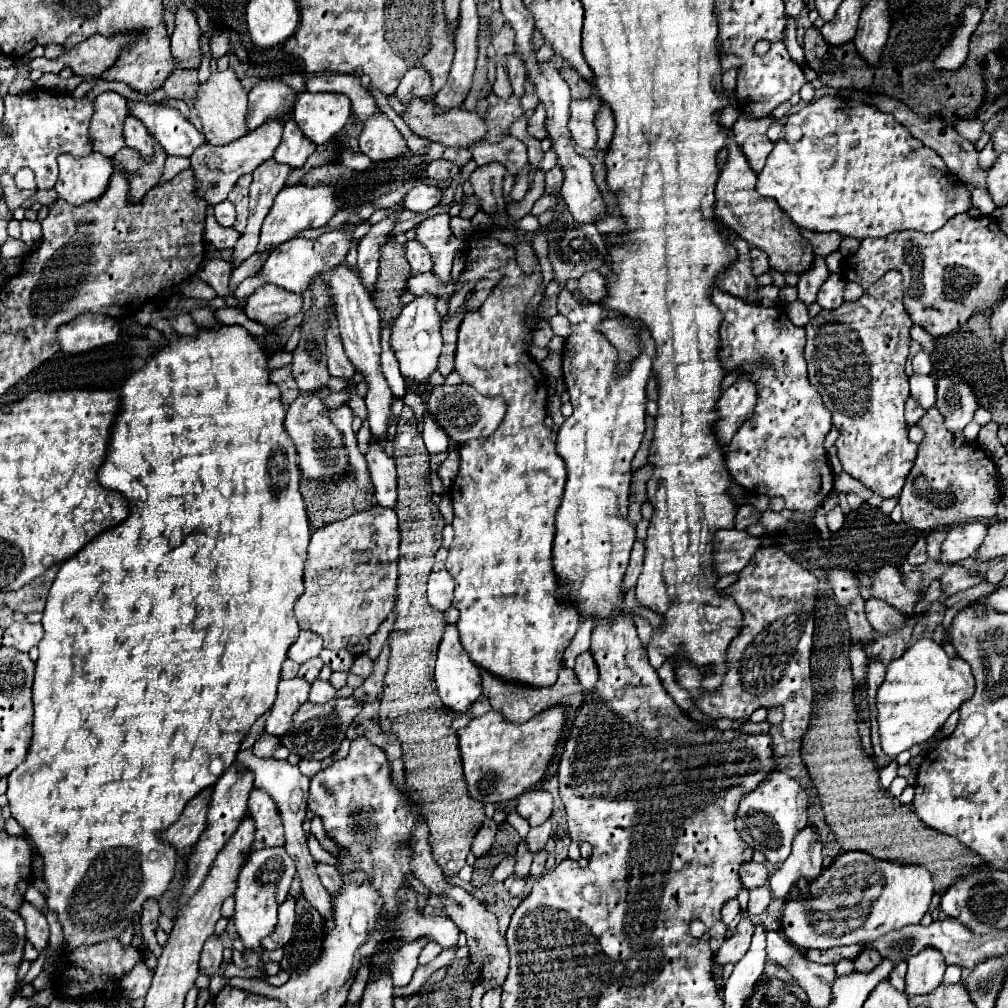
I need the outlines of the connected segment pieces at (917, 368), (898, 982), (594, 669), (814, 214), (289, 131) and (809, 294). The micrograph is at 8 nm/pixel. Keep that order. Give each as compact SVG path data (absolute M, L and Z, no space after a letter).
M924 351L914 355L912 367L914 367L914 373L918 373L918 375L928 375L932 371L932 363L930 363L930 359L928 359L928 355Z
M898 963L894 967L894 971L890 973L890 983L898 989L898 991L904 991L904 985L906 985L906 963Z
M590 651L580 653L580 655L576 657L576 667L574 667L574 671L576 671L576 675L578 675L578 679L580 679L580 683L582 683L582 687L584 687L586 691L594 689L594 685L596 685L596 681L598 681L598 665L596 665L596 661L594 661L594 657L592 657Z
M824 95L788 115L788 125L798 125L802 137L796 143L788 143L786 139L774 143L758 175L756 191L762 197L776 199L798 227L824 233L836 231L862 241L866 237L886 237L888 233L906 229L930 233L940 229L950 217L970 209L968 187L960 183L954 173L948 173L940 155L922 141L916 141L892 113L888 115L880 109L872 109L872 105L852 103L836 95Z
M286 121L284 123L284 133L282 133L282 143L274 151L274 159L278 163L286 163L290 167L302 167L306 159L316 151L316 145L304 137L296 121Z
M814 257L814 263L812 263L812 269L808 269L808 273L800 273L800 279L798 279L798 299L804 301L806 305L810 305L812 301L816 301L816 293L822 285L822 281L828 279L828 267L826 267L826 261L822 257Z

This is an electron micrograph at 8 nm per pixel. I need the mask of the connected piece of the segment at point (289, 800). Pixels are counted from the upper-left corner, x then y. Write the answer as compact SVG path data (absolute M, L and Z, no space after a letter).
M240 751L236 757L238 763L242 763L252 775L254 775L254 787L266 791L272 801L278 807L278 813L282 817L284 829L286 829L286 845L284 849L288 851L288 855L296 861L296 869L298 869L298 877L302 881L302 889L306 899L318 909L318 913L328 921L328 917L332 917L332 897L330 893L320 885L320 879L316 877L316 863L308 851L306 845L306 835L302 829L302 821L306 817L306 797L308 797L308 787L310 787L310 777L304 777L296 765L290 765L288 761L280 761L280 759L260 759L256 757L252 751Z

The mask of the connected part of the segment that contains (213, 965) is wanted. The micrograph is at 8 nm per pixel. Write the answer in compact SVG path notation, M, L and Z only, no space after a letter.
M218 935L208 937L208 941L204 943L202 949L202 957L200 957L200 971L214 975L222 963L222 941L218 939Z

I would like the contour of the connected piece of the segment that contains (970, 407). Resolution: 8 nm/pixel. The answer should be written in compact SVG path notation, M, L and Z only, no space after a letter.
M942 377L938 381L936 409L942 413L946 429L950 433L958 433L972 421L978 403L976 403L976 395L962 379Z

